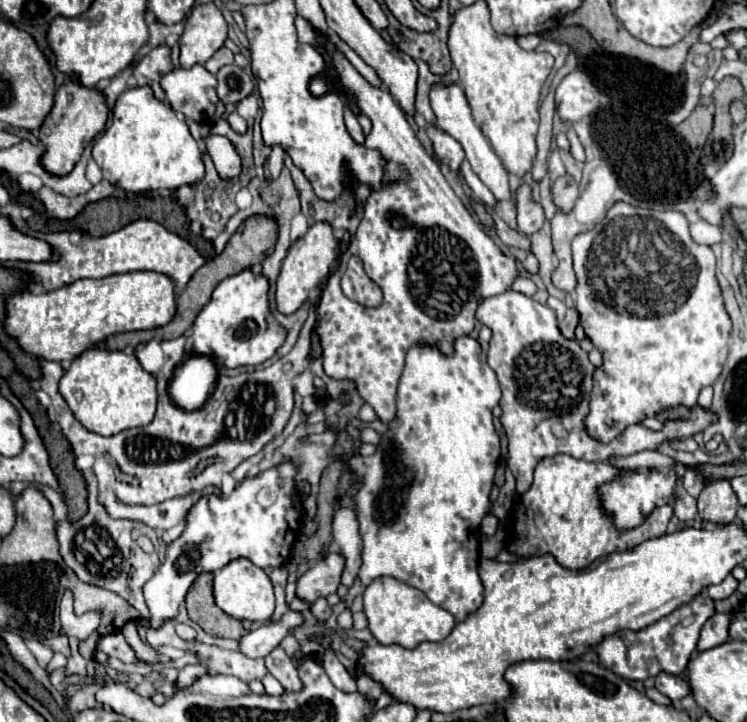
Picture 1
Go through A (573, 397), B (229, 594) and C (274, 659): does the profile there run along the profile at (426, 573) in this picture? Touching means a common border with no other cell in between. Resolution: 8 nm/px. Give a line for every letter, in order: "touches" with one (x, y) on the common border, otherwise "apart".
A: touches (497, 381)
B: apart
C: apart

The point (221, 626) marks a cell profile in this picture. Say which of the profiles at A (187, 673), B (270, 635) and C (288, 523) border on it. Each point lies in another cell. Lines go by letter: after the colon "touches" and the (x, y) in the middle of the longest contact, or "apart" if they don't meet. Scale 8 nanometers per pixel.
A: apart
B: touches (243, 635)
C: touches (194, 581)

